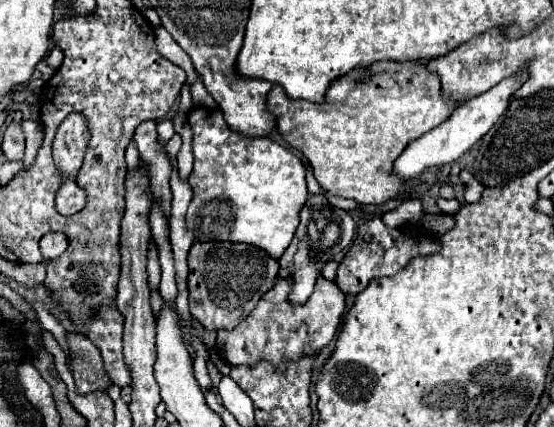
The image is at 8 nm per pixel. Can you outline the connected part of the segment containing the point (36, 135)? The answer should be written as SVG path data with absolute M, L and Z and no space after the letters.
M23 121L23 131L25 131L25 137L27 137L27 151L25 151L25 157L23 157L23 169L27 169L29 165L33 165L37 151L43 143L43 129L35 121Z

